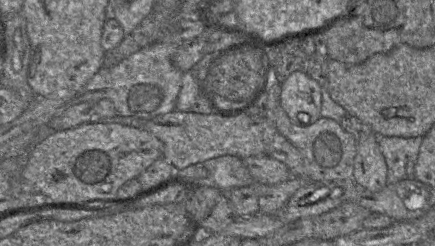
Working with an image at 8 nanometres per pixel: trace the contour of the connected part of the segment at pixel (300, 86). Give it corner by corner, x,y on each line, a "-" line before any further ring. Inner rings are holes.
295,71
281,83
280,103
294,124
311,125
321,117
321,86
305,72

